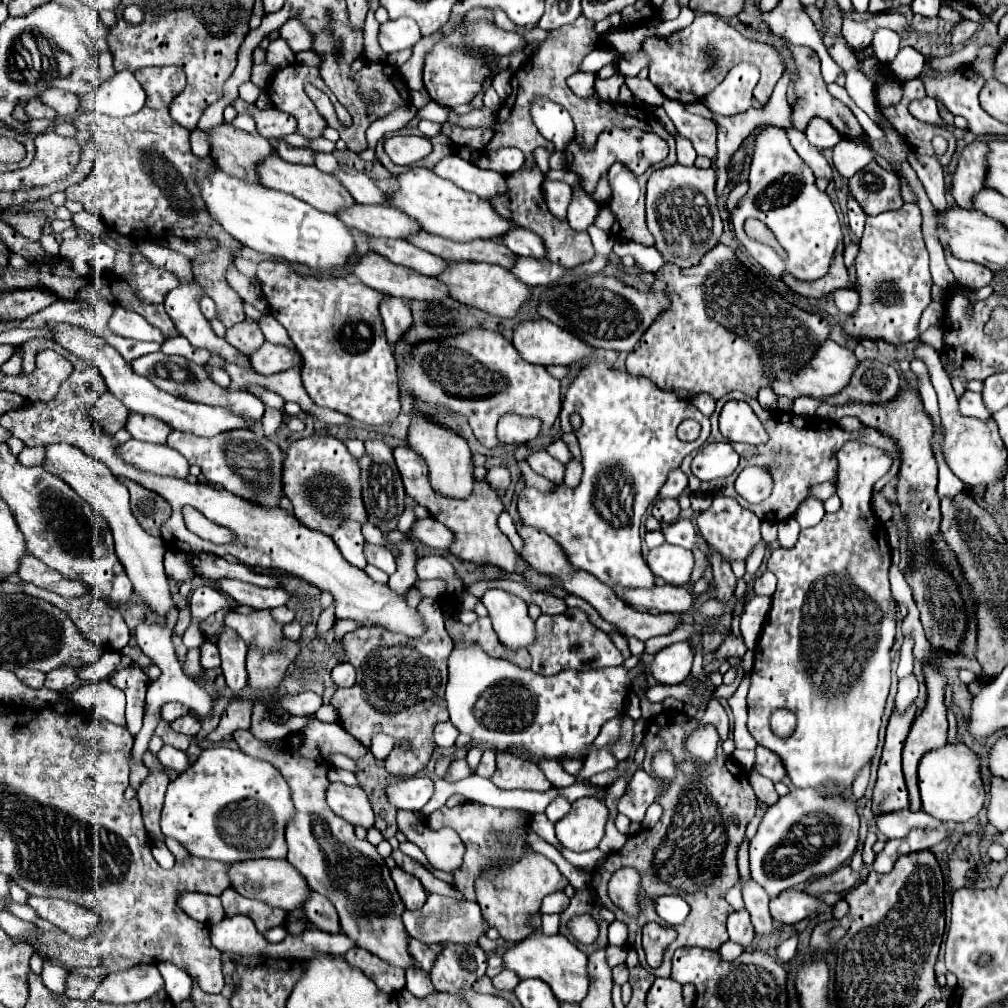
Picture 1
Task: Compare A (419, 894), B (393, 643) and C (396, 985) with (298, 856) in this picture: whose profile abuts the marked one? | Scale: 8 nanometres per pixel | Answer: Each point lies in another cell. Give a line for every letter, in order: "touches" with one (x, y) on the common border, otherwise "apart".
A: touches (397, 890)
B: touches (352, 735)
C: touches (380, 958)

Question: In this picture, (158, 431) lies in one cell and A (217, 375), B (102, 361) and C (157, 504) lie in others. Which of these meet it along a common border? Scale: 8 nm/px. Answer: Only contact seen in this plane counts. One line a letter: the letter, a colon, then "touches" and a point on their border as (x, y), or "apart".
A: apart
B: touches (153, 417)
C: apart

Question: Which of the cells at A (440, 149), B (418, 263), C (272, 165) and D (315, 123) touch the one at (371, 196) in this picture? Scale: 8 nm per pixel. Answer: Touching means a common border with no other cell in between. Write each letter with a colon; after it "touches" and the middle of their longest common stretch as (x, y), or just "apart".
A: apart
B: apart
C: touches (344, 188)
D: apart

